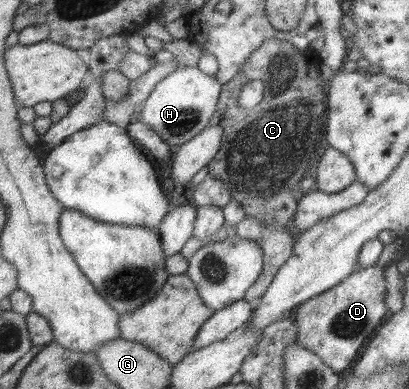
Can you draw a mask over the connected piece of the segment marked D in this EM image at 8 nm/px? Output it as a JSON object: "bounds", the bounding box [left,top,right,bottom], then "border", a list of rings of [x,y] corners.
{"bounds":[294,264,390,373],"border":[[[375,264],[358,269],[334,288],[301,302],[294,312],[295,342],[313,352],[336,373],[350,369],[362,346],[390,315],[384,302],[387,292],[384,270],[378,269]]]}

